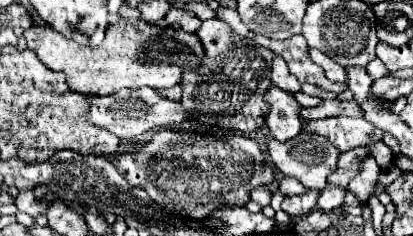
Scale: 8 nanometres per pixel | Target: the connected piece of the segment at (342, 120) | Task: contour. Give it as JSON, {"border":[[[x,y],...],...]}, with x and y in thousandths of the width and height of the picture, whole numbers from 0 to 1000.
{"border":[[[799,496],[775,513],[751,513],[736,547],[785,572],[823,640],[847,640],[867,614],[896,614],[930,581],[925,547],[910,547],[881,496]]]}

